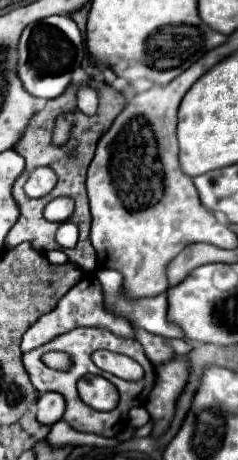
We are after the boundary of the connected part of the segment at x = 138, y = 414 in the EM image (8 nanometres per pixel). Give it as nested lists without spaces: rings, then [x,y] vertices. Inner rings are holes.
[[[132,408],[130,410],[130,426],[140,428],[140,426],[144,426],[148,422],[150,422],[150,416],[148,416],[148,412],[144,408]]]

